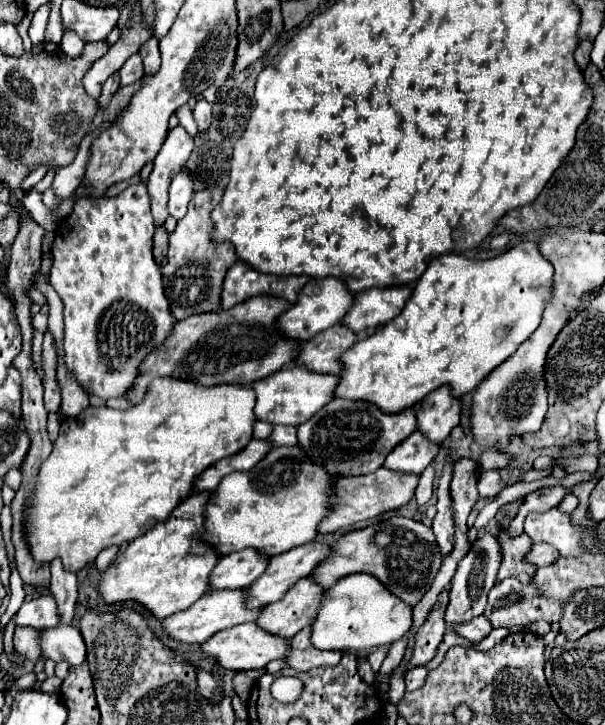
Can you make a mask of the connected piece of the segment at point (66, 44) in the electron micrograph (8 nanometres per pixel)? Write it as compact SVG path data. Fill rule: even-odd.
M67 32L67 34L63 34L61 50L63 50L67 56L77 58L77 56L83 52L83 46L85 46L85 42L83 42L75 32Z

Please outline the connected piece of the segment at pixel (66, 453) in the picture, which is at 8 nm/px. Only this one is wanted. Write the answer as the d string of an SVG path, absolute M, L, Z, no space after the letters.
M155 378L147 390L147 396L141 404L135 404L129 410L113 410L113 408L93 408L89 406L87 410L83 410L79 416L67 418L61 424L61 432L59 438L53 444L53 452L51 456L43 462L41 470L39 470L39 482L37 488L33 492L33 496L29 498L29 508L27 508L27 542L31 546L31 552L35 556L37 562L51 562L55 556L59 556L63 560L63 566L71 572L79 572L87 562L93 562L97 558L97 554L109 546L119 546L123 542L131 542L137 536L143 536L143 532L147 532L155 522L159 520L167 520L167 516L171 516L171 512L193 492L195 480L201 476L203 470L207 470L209 466L213 466L215 462L223 460L223 458L231 458L235 454L239 454L249 440L253 438L253 426L255 426L255 416L251 416L251 408L255 408L255 392L251 392L249 386L241 386L241 384L225 384L225 386L211 386L205 388L203 384L195 384L191 380L179 380L179 378Z

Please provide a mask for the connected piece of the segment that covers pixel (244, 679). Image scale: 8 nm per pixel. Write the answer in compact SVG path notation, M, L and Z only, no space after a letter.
M247 670L247 672L235 672L235 678L233 678L233 688L235 688L235 694L241 698L243 704L247 704L247 698L249 698L249 692L253 688L253 684L257 682L259 676L263 676L265 670Z

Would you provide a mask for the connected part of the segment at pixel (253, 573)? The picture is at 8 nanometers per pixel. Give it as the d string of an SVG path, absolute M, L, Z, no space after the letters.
M233 552L231 556L223 556L215 570L211 572L211 586L215 590L223 588L247 588L267 570L269 556L263 556L261 552Z

